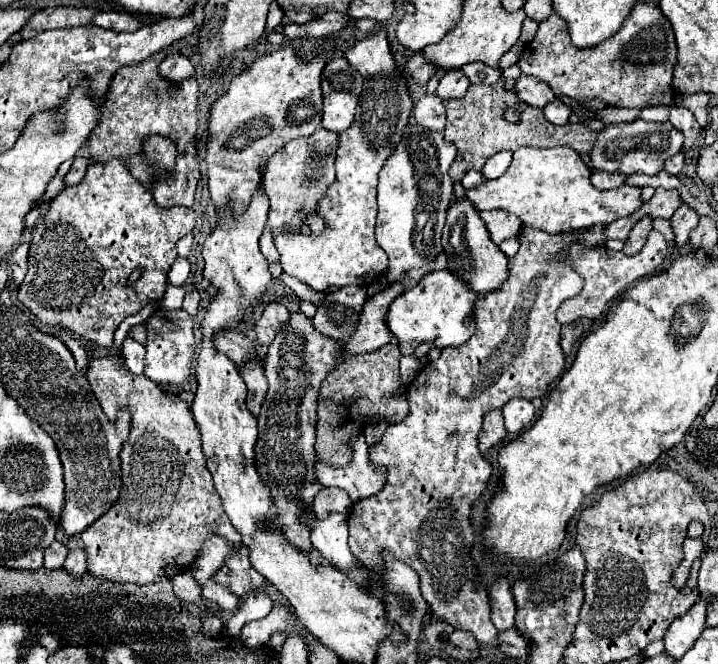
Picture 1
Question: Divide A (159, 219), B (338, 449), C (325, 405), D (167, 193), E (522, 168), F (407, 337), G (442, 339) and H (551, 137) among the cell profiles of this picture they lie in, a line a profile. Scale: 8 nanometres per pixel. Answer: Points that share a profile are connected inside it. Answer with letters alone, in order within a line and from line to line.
A
B C
D
E
F G
H

